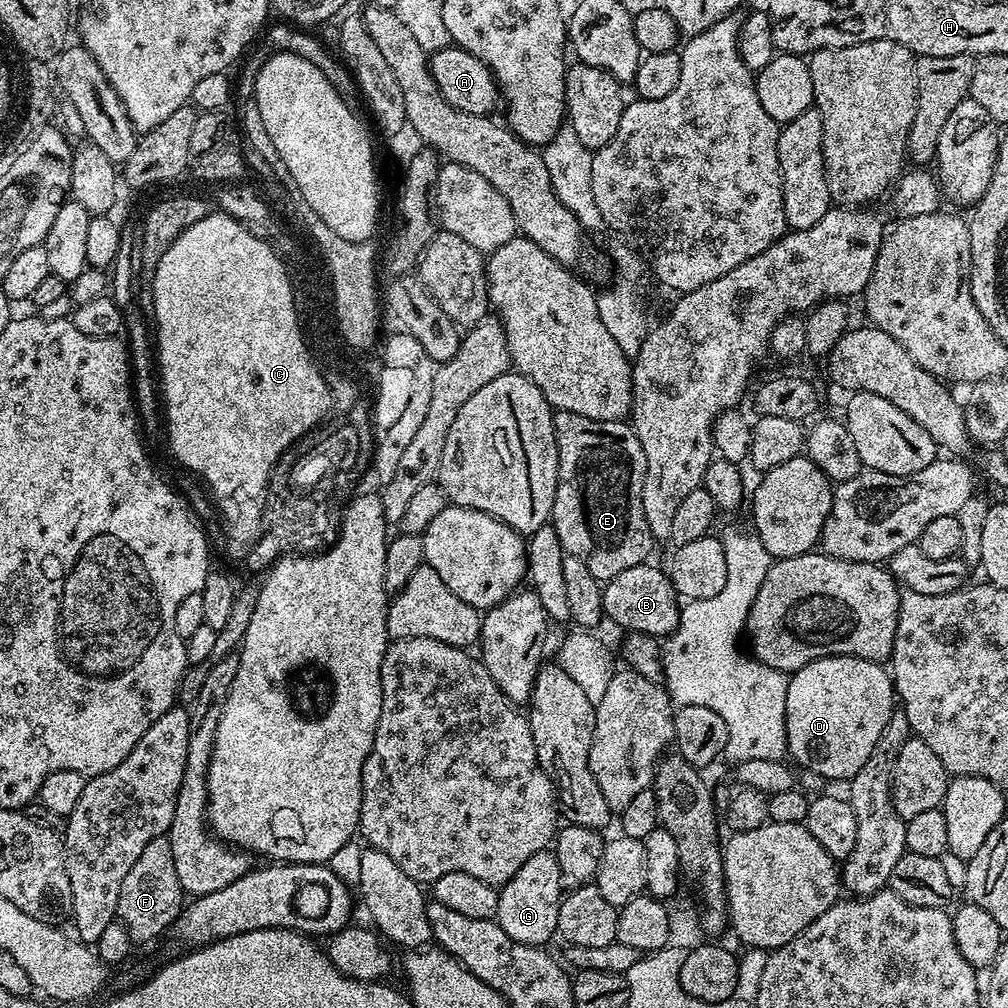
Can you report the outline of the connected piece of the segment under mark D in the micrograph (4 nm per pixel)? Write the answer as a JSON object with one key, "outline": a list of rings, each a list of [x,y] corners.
{"outline":[[[827,656],[821,660],[802,666],[791,673],[786,690],[786,738],[788,739],[788,756],[797,765],[808,768],[817,778],[825,776],[828,780],[851,780],[858,770],[870,758],[870,750],[878,743],[890,714],[894,711],[894,685],[887,667],[875,660],[863,660],[853,656]]]}

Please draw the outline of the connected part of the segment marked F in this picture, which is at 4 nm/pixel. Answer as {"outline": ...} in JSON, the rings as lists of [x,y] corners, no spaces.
{"outline":[[[167,835],[154,838],[154,842],[138,854],[138,862],[130,866],[130,874],[122,881],[116,911],[119,923],[126,926],[133,945],[148,944],[167,933],[185,904],[186,893],[178,882],[178,870],[174,870],[174,850],[170,850]]]}

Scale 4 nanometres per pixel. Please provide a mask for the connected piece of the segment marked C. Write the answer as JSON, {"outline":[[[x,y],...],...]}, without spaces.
{"outline":[[[214,210],[206,218],[194,222],[194,226],[186,229],[170,245],[166,254],[162,254],[152,283],[156,323],[154,352],[158,357],[158,384],[162,389],[162,408],[166,413],[168,444],[188,472],[198,468],[204,476],[211,479],[211,484],[217,484],[224,492],[258,487],[262,483],[262,474],[267,473],[276,452],[282,452],[284,444],[288,442],[299,441],[303,432],[310,431],[323,416],[329,415],[331,406],[330,394],[324,395],[324,383],[320,381],[320,376],[316,376],[316,368],[312,368],[310,364],[308,372],[308,356],[300,356],[300,338],[292,340],[292,312],[284,312],[284,271],[276,268],[276,260],[271,260],[275,254],[277,249],[269,241],[258,239],[225,212]]]}

